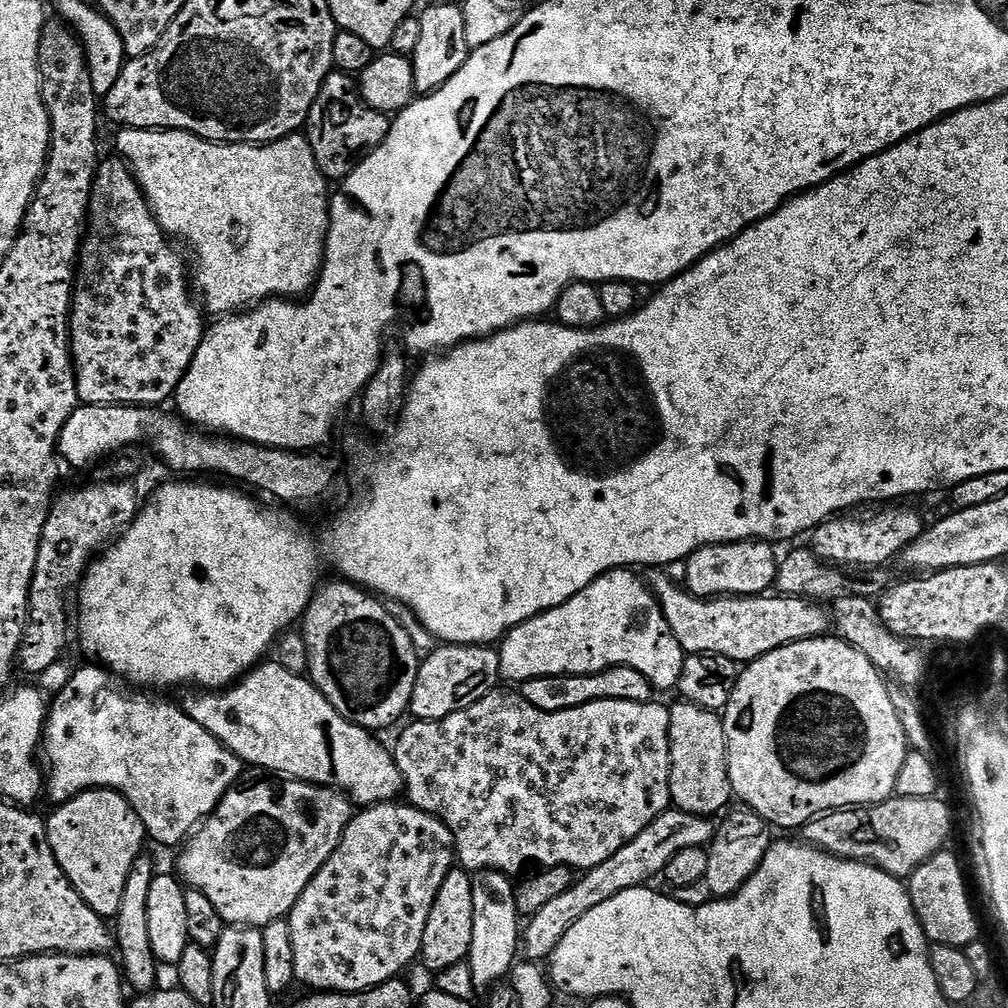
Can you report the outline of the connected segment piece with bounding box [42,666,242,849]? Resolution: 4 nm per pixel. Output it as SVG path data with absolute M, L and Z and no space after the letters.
M98 666L92 667L96 668L78 669L65 682L64 689L56 697L51 697L48 721L45 724L42 741L42 758L43 761L45 758L48 762L48 768L46 764L46 796L53 800L53 805L59 806L72 799L72 797L79 796L80 793L93 788L111 788L112 791L122 794L126 798L126 802L130 802L130 806L138 814L138 818L142 818L144 831L151 843L153 840L154 843L161 844L164 848L174 847L173 849L175 849L177 846L183 845L184 841L212 815L212 812L220 805L227 792L241 783L240 768L242 769L242 762L226 746L222 746L222 742L218 742L218 738L214 738L214 734L210 734L210 730L202 730L202 726L198 726L198 722L194 722L194 718L187 716L179 703L167 704L164 700L151 700L148 697L151 695L148 694L127 696L116 685L119 684L117 679L107 669Z

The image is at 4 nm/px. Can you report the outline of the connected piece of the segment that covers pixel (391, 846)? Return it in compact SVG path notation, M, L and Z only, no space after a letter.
M385 802L357 811L346 826L344 836L338 842L334 854L330 854L330 858L320 867L318 874L314 874L314 878L308 883L306 890L302 890L298 902L286 917L290 926L290 938L294 941L294 970L297 981L301 985L304 983L308 990L320 992L366 992L369 988L376 988L388 980L397 979L401 975L400 971L411 960L415 961L419 957L422 930L426 930L426 918L430 918L430 906L434 906L434 898L438 898L438 890L442 890L442 882L446 882L446 874L450 874L457 860L454 834L437 816L413 808L407 802Z

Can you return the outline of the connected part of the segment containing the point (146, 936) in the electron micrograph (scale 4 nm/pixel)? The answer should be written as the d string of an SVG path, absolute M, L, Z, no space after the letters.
M141 854L134 862L130 874L126 878L126 890L122 890L122 906L118 906L118 914L114 918L114 944L120 948L118 963L129 989L133 993L147 994L157 987L156 968L158 961L154 950L150 950L150 930L148 929L148 895L150 882L158 875L158 868L152 865L148 854Z

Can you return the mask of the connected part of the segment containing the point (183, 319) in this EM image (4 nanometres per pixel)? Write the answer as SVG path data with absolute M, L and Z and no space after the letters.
M101 159L96 172L90 201L91 235L82 245L78 287L72 294L70 343L76 365L76 392L81 405L160 406L165 403L163 400L173 399L202 342L205 313L190 291L189 265L184 265L177 245L161 230L131 167L123 159L115 159Z

